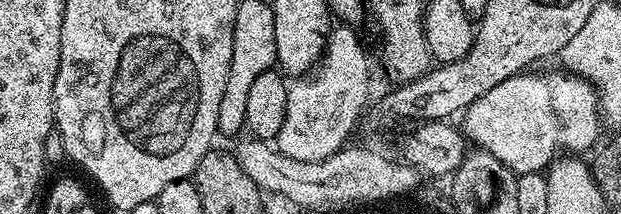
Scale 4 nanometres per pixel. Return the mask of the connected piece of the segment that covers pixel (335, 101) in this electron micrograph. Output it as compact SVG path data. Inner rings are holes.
M337 26L329 33L329 39L325 42L325 52L315 67L308 74L294 79L289 84L287 94L287 118L283 118L282 129L279 130L275 139L275 146L287 158L299 161L300 164L307 162L321 162L331 158L340 148L350 143L349 135L353 127L362 119L363 113L370 103L369 96L369 60L365 57L365 50L360 40L349 26Z

